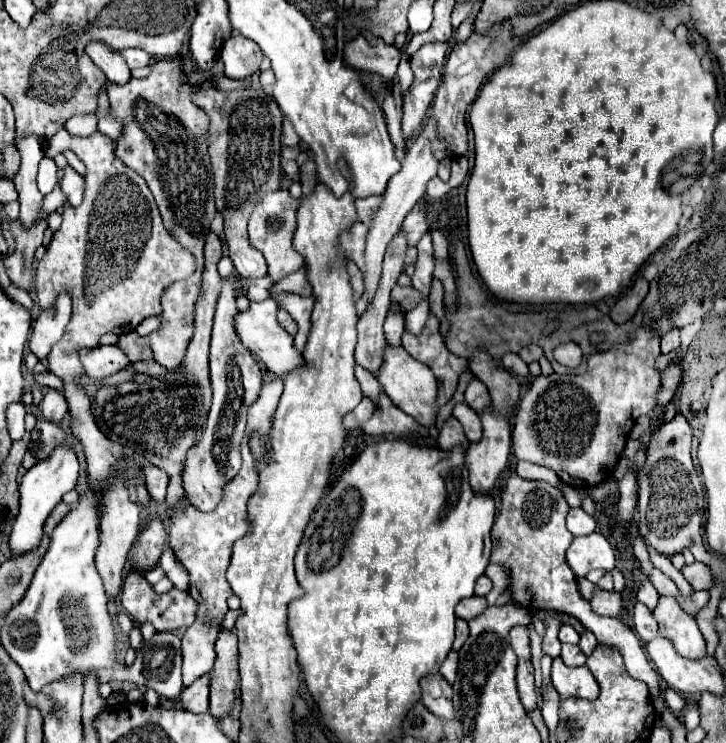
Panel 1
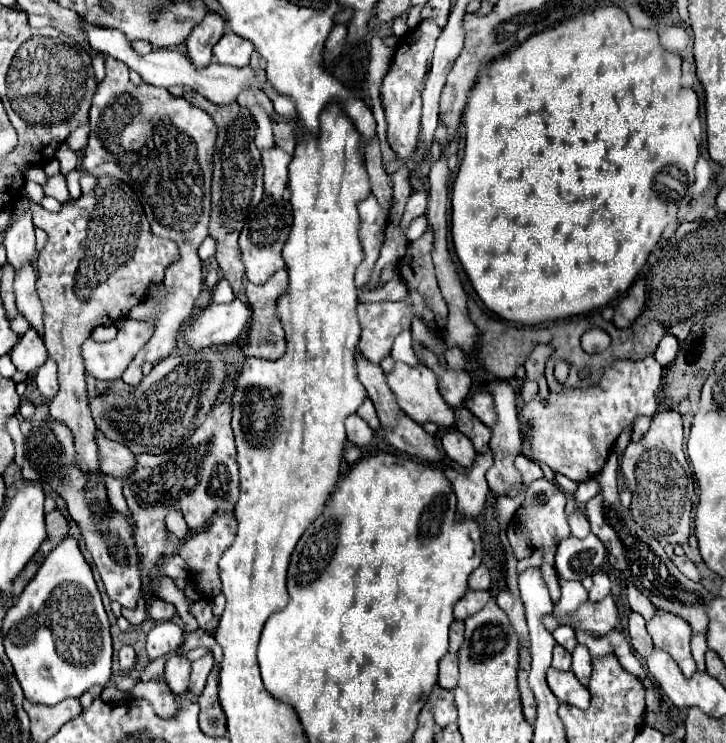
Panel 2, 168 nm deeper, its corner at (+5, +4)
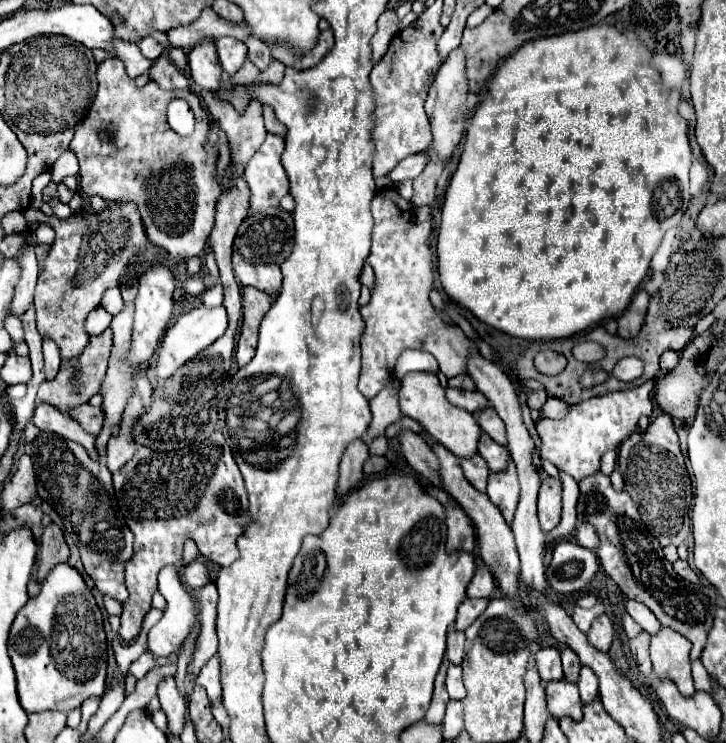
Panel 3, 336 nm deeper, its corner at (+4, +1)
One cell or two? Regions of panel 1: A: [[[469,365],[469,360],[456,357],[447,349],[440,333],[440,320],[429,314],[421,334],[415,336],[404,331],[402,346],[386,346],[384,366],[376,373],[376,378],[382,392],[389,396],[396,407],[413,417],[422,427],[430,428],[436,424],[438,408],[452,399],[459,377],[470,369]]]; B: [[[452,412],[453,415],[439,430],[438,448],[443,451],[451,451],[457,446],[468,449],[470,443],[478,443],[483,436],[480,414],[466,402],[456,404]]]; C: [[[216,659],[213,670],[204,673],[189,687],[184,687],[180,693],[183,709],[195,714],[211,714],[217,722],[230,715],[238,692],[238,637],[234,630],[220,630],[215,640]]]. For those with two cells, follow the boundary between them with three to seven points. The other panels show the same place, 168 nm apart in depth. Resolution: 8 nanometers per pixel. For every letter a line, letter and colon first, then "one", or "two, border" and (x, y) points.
A: two, border (401, 346), (414, 358), (422, 362), (434, 375), (437, 383), (436, 404), (438, 407)
B: two, border (451, 416), (461, 425), (466, 438), (470, 442)
C: two, border (210, 673), (209, 692), (209, 711)

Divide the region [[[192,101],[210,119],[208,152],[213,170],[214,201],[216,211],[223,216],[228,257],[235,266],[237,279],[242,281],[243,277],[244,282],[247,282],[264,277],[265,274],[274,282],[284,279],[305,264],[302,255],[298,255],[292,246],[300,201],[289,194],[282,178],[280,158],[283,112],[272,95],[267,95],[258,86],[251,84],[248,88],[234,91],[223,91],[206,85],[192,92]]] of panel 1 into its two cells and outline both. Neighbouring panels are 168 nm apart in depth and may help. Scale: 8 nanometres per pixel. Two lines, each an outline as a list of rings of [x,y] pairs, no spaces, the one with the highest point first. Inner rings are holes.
[[[204,86],[192,92],[192,101],[209,116],[208,152],[213,170],[216,211],[223,216],[225,241],[236,269],[237,279],[244,282],[264,277],[264,255],[249,244],[248,222],[251,212],[267,193],[284,186],[280,164],[283,112],[275,98],[258,86],[223,91]]]
[[[283,186],[279,190],[264,195],[250,215],[249,244],[264,255],[266,274],[274,282],[284,279],[286,275],[298,271],[305,265],[302,255],[298,255],[292,246],[294,231],[297,227],[298,206],[300,206],[299,199],[291,196],[287,186]]]

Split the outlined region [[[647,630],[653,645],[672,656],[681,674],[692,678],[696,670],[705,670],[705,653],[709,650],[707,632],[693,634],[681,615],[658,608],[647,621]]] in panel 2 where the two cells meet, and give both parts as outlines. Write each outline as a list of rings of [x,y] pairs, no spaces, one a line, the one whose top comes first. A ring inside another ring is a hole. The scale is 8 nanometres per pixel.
[[[656,609],[654,616],[647,621],[647,630],[653,645],[666,651],[680,667],[681,674],[692,678],[697,670],[691,650],[692,627],[681,615]]]
[[[707,632],[693,634],[691,638],[691,650],[697,670],[705,670],[705,653],[709,650]]]

